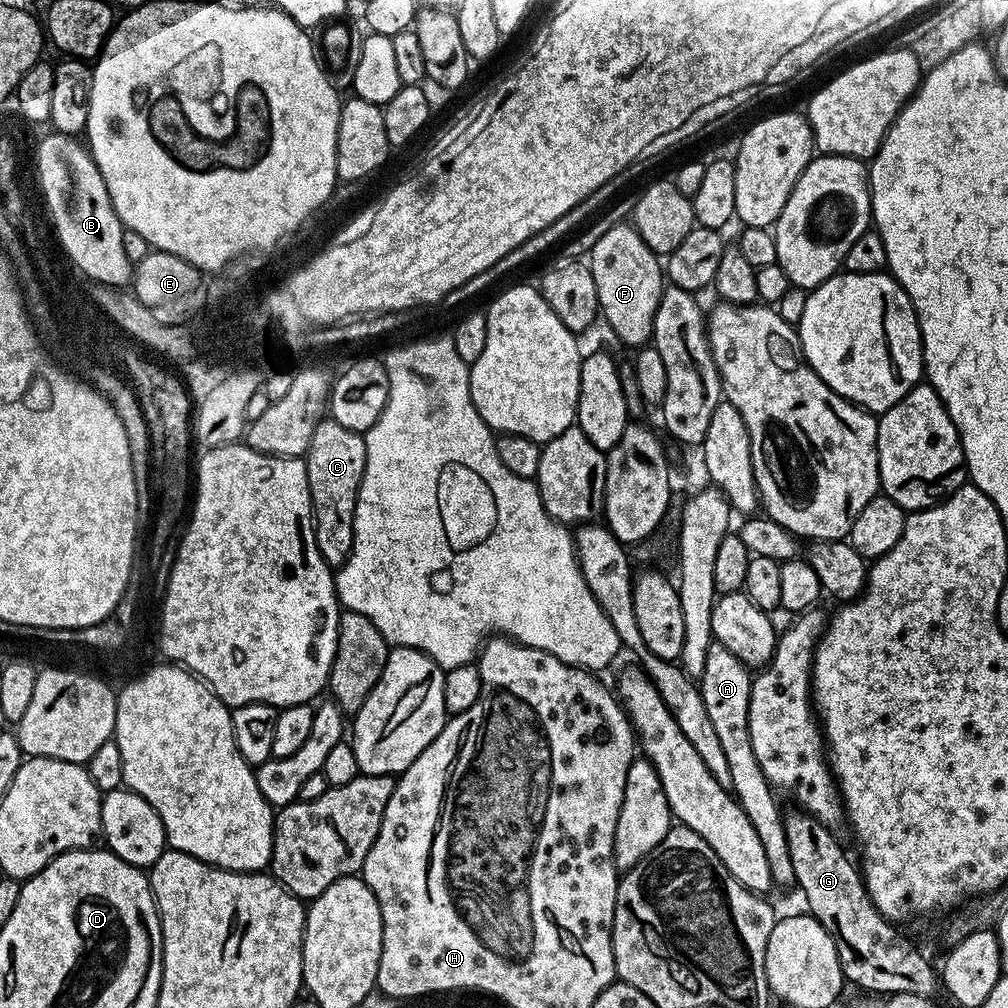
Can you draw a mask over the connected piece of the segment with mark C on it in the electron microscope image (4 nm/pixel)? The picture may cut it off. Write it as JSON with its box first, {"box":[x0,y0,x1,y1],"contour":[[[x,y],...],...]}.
{"box":[304,418,366,570],"contour":[[[333,418],[321,420],[314,430],[314,438],[310,438],[304,465],[312,499],[316,545],[329,568],[338,570],[347,562],[354,542],[354,510],[366,466],[363,435],[346,429]]]}

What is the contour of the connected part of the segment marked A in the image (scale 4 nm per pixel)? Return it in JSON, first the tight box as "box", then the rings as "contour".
{"box":[698,642,796,885],"contour":[[[713,642],[706,654],[706,666],[698,678],[698,685],[705,703],[706,711],[714,724],[715,733],[723,753],[726,754],[727,765],[730,766],[731,791],[742,806],[742,810],[750,818],[754,830],[758,830],[758,838],[762,838],[762,850],[766,850],[766,858],[770,862],[770,874],[777,885],[796,884],[794,868],[791,865],[790,849],[786,842],[784,816],[776,805],[777,793],[766,782],[766,774],[762,774],[762,766],[758,766],[758,758],[754,758],[754,746],[750,746],[750,690],[753,673],[726,646]]]}

